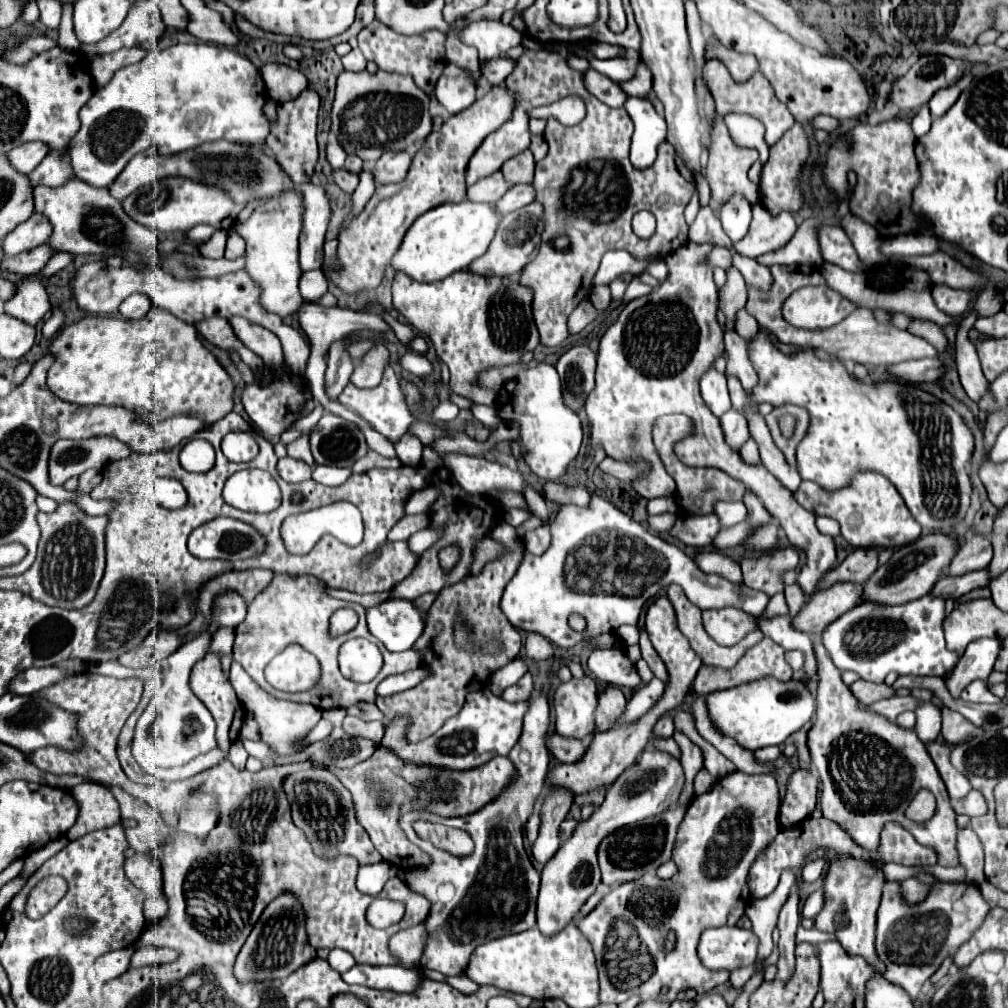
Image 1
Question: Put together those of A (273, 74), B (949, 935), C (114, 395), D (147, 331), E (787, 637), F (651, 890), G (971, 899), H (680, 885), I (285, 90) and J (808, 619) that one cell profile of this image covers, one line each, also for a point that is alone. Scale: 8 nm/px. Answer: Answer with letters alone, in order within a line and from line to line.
A I
B G
C D
E
F H
J

